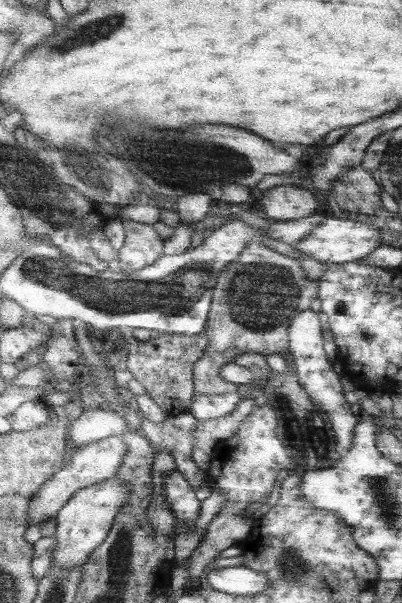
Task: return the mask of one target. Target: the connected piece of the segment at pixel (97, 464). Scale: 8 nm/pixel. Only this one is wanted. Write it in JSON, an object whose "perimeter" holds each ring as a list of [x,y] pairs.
{"perimeter":[[[111,436],[76,449],[69,463],[63,465],[63,468],[55,473],[46,484],[43,484],[43,487],[40,487],[35,494],[30,506],[30,524],[41,527],[45,521],[57,517],[58,513],[79,491],[95,486],[95,484],[102,484],[117,476],[125,458],[127,458],[127,442],[123,440],[123,436]]]}

